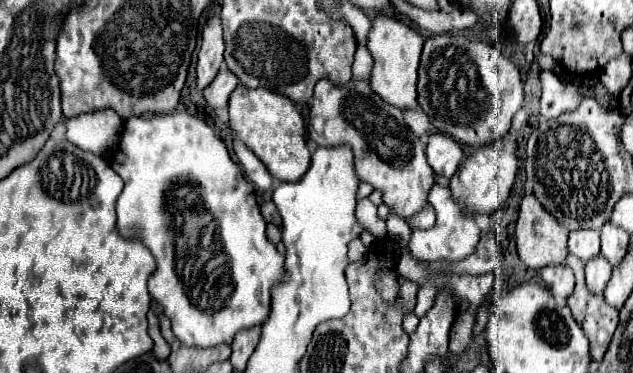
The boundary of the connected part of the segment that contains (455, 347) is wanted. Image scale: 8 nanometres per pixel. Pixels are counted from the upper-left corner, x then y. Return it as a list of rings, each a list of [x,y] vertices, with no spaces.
[[[463,313],[457,315],[453,325],[451,325],[451,333],[449,333],[449,351],[451,353],[463,353],[465,347],[471,341],[471,331],[475,325],[475,317],[471,313]]]

